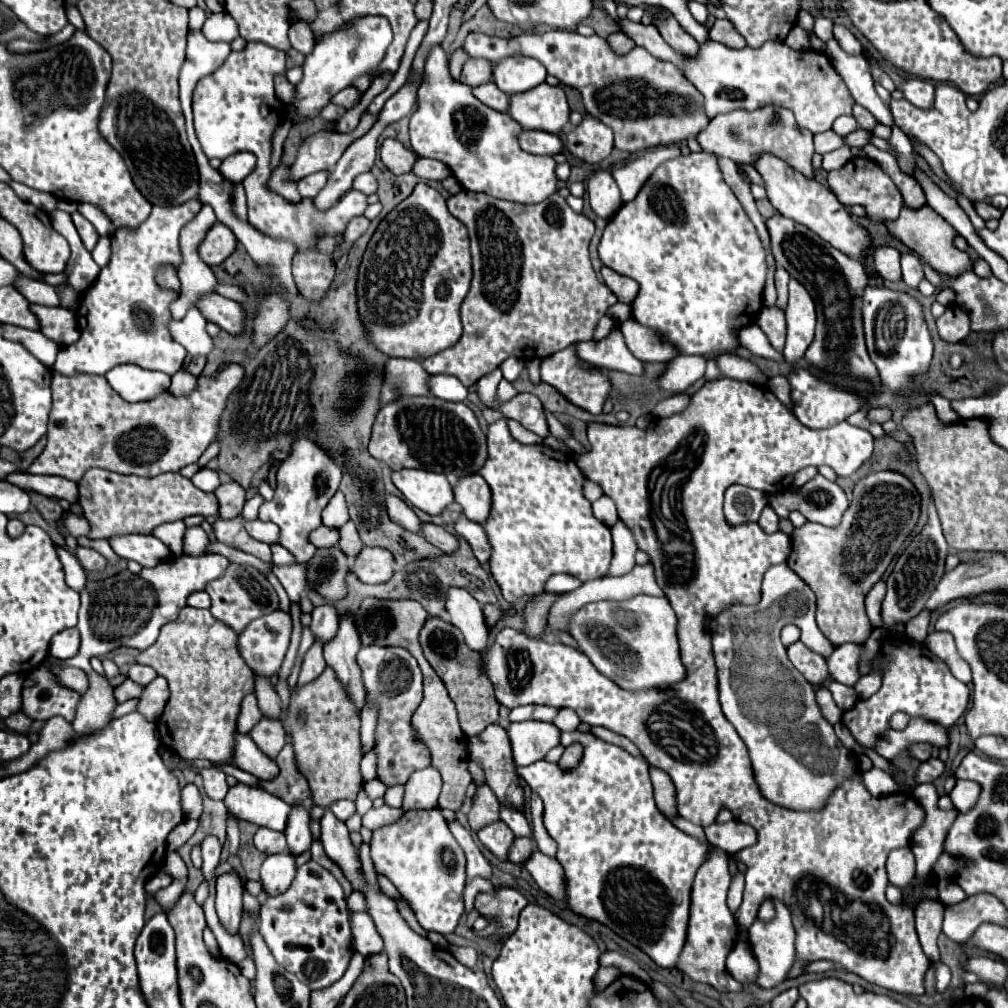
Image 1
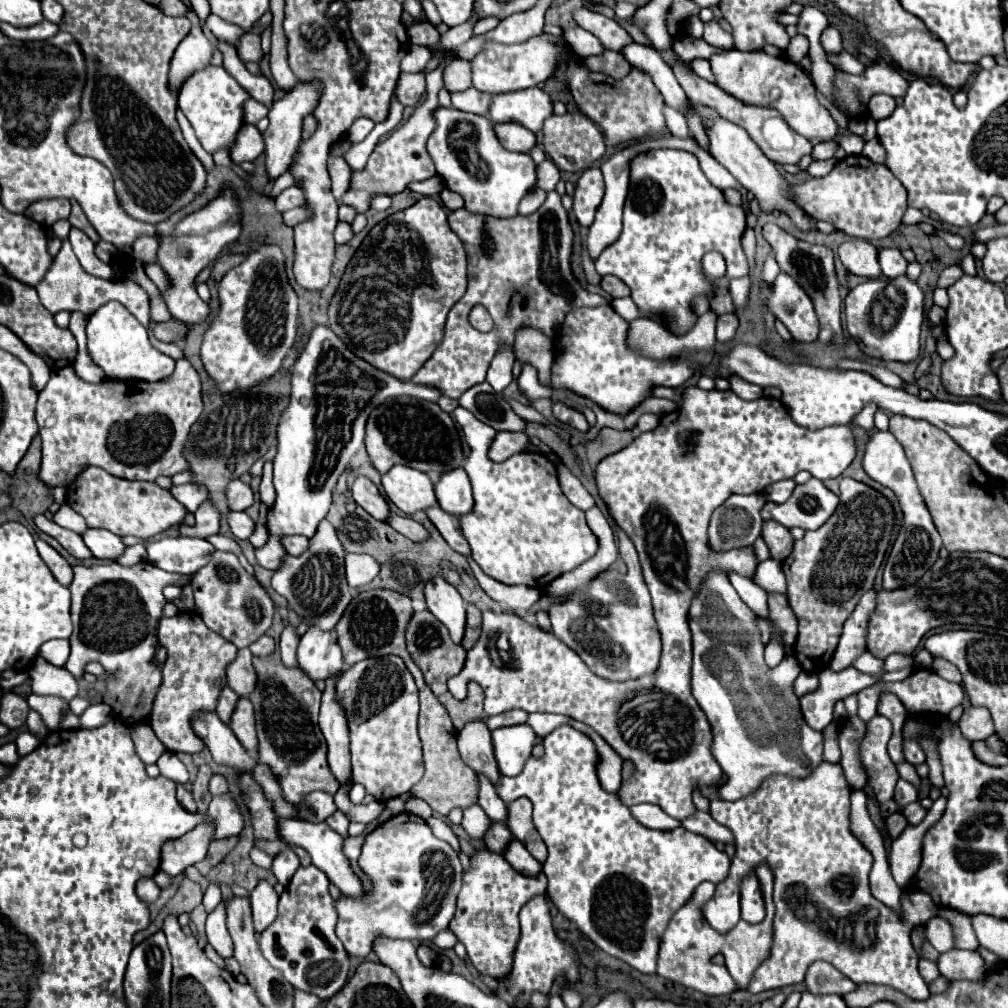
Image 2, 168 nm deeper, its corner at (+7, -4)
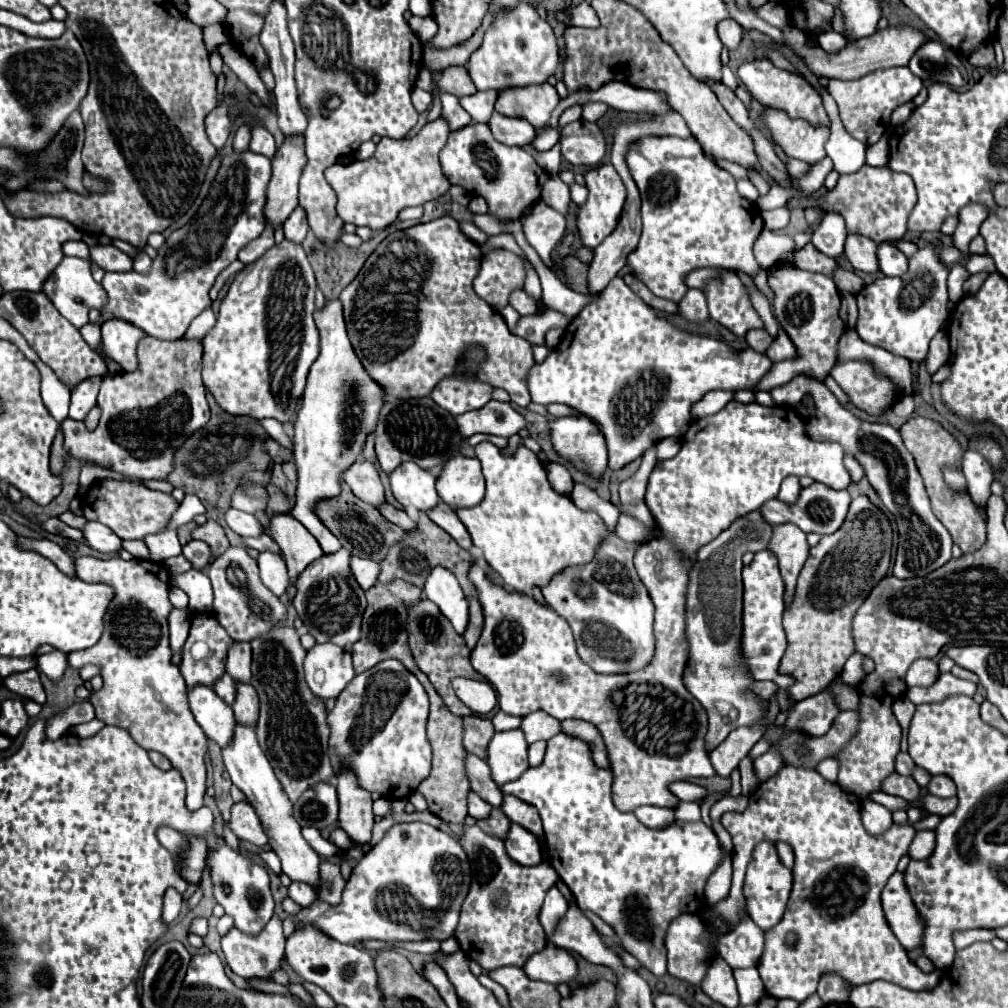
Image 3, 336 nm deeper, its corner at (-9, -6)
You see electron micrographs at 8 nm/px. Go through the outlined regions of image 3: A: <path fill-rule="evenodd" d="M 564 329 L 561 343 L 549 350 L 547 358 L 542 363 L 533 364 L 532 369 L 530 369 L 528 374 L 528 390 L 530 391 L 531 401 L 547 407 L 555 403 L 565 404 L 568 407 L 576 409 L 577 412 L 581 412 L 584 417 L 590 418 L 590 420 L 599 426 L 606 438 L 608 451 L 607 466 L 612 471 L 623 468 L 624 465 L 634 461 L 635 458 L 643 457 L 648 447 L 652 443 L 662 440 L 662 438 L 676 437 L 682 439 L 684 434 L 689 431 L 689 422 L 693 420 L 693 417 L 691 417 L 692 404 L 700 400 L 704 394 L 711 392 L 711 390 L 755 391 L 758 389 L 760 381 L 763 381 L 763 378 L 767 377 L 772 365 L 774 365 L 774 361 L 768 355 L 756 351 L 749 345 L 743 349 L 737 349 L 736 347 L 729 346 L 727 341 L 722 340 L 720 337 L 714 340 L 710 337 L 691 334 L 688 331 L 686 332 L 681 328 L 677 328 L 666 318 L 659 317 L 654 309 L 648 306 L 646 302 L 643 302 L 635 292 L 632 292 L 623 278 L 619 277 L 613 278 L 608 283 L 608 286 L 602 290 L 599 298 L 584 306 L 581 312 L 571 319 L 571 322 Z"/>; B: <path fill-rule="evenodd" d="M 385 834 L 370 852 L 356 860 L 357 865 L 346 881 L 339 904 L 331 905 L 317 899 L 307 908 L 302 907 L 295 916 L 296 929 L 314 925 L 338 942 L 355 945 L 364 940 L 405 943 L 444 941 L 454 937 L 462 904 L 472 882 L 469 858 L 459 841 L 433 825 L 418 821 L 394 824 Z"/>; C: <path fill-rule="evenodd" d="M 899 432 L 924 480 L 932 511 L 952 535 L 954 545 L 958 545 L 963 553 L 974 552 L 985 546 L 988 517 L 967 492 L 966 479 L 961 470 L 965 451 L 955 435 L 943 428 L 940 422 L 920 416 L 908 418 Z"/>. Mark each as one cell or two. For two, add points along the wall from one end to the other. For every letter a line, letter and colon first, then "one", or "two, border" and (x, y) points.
A: one
B: one
C: two, border (960, 469), (956, 467), (947, 468), (943, 473), (943, 478), (954, 490), (966, 491)

